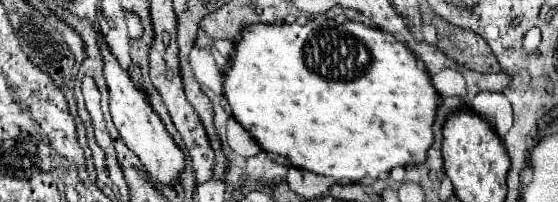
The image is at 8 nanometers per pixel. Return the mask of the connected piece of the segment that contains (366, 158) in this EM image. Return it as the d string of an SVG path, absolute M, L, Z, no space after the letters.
M312 19L306 25L292 23L292 25L252 25L242 31L242 39L236 43L236 53L232 55L232 69L224 75L224 97L228 99L232 113L236 121L252 133L252 137L260 143L260 147L266 153L276 153L282 157L288 157L296 167L326 175L326 177L336 177L340 183L350 183L350 181L362 181L364 177L378 179L382 173L390 173L394 167L408 167L408 165L420 165L426 161L426 151L434 143L434 117L438 109L438 91L432 85L430 75L418 65L416 55L400 43L396 37L392 37L386 31L366 27L364 23L336 23L336 21L320 21Z

